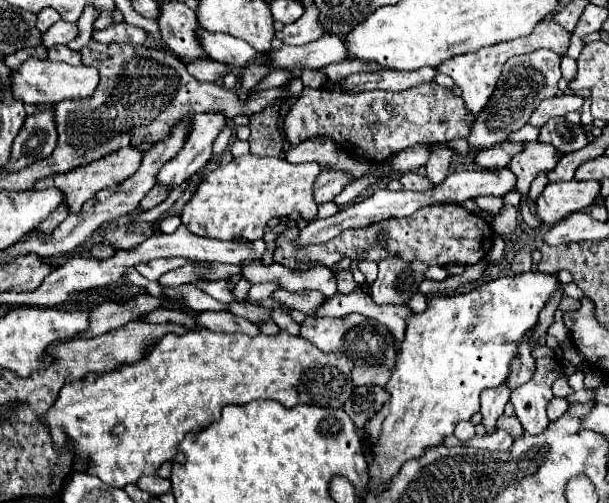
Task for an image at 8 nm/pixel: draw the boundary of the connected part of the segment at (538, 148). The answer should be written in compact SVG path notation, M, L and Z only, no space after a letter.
M539 141L527 143L525 151L517 153L511 159L509 169L517 175L517 191L521 193L521 207L523 207L523 201L527 201L531 181L539 173L553 171L553 167L557 167L559 159L561 159L561 155L555 147L549 147L547 143L539 143Z

